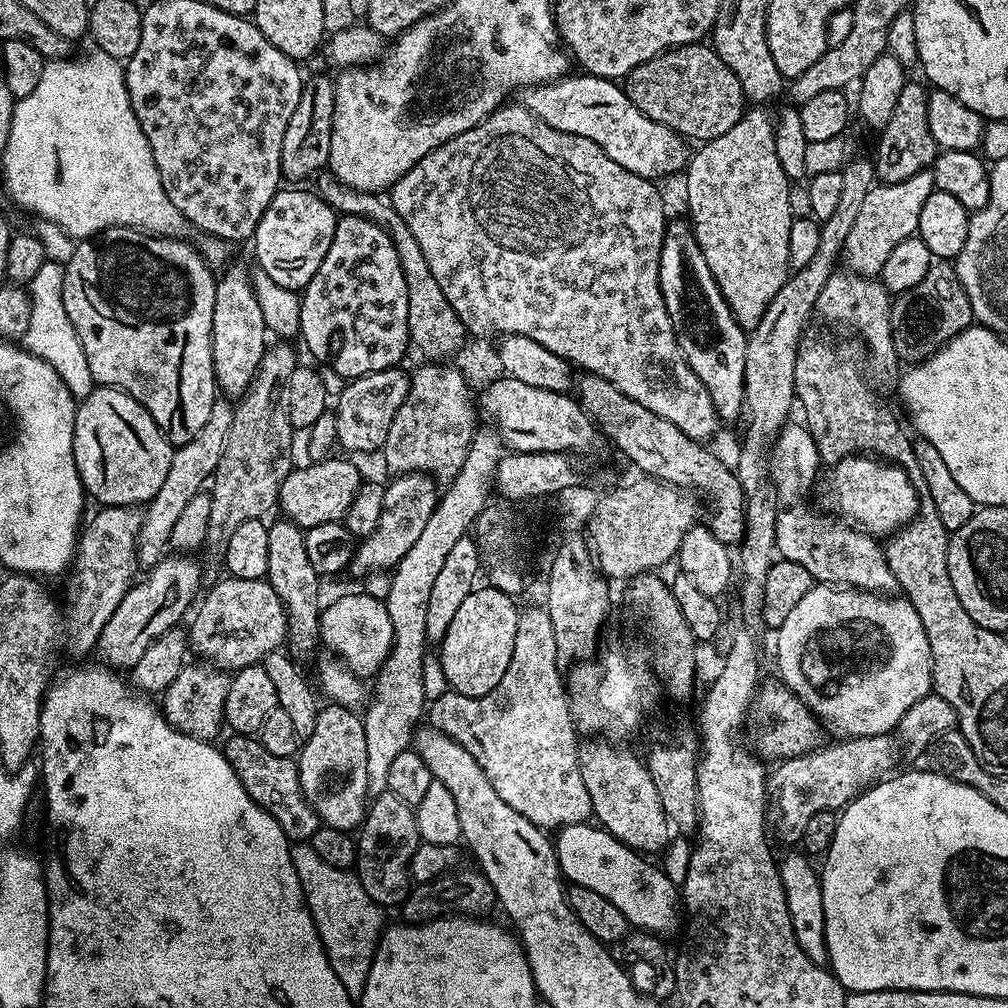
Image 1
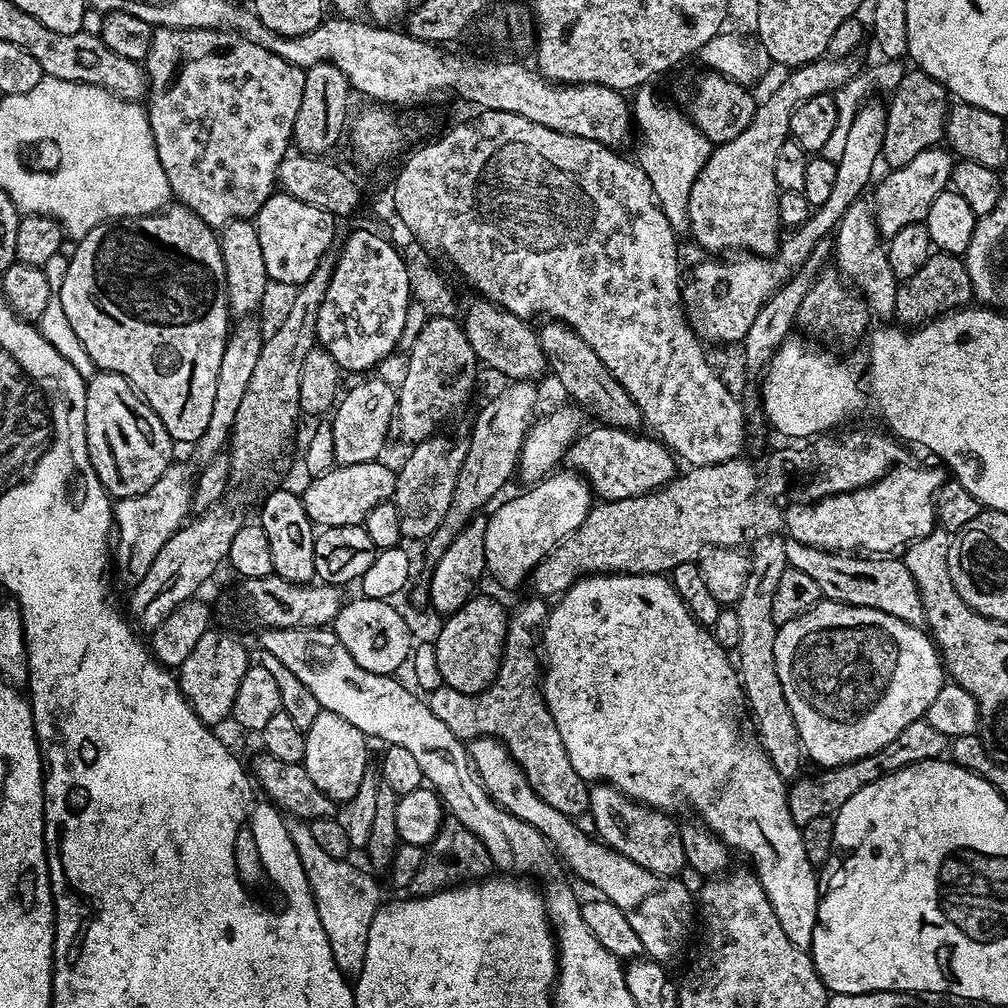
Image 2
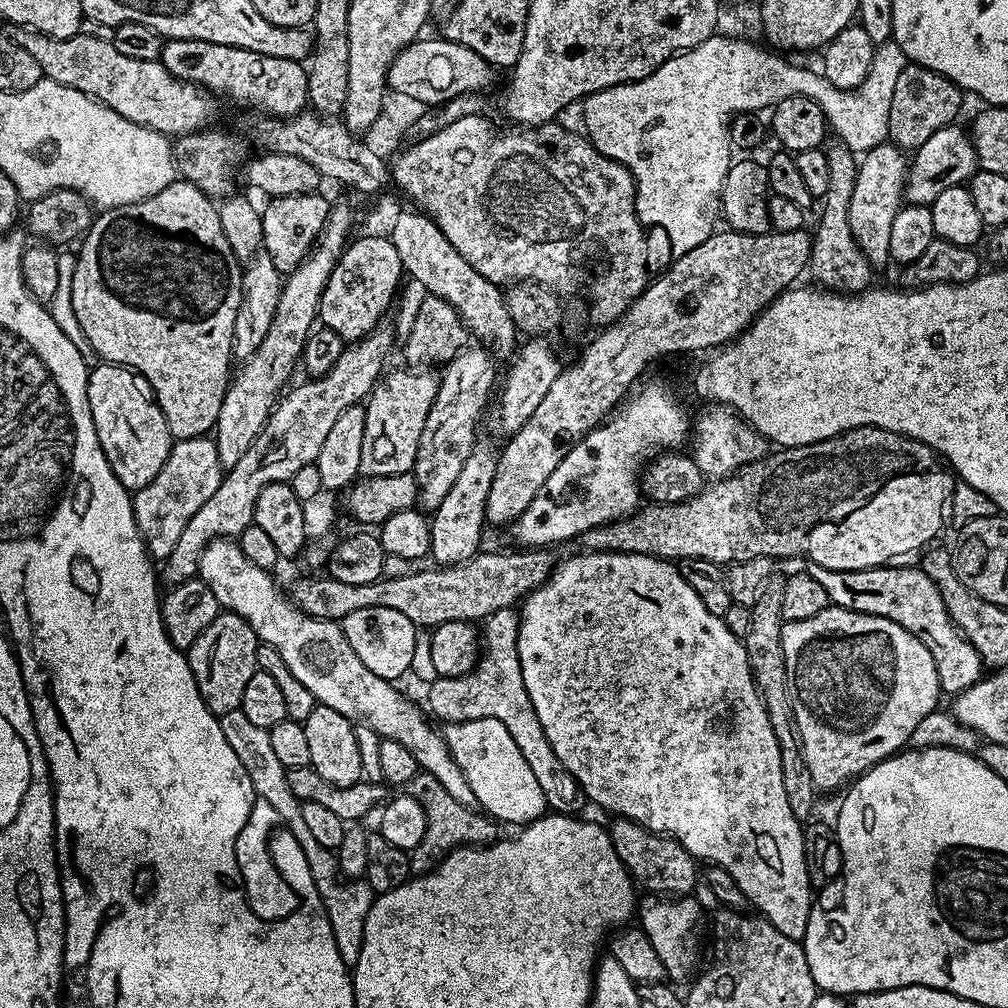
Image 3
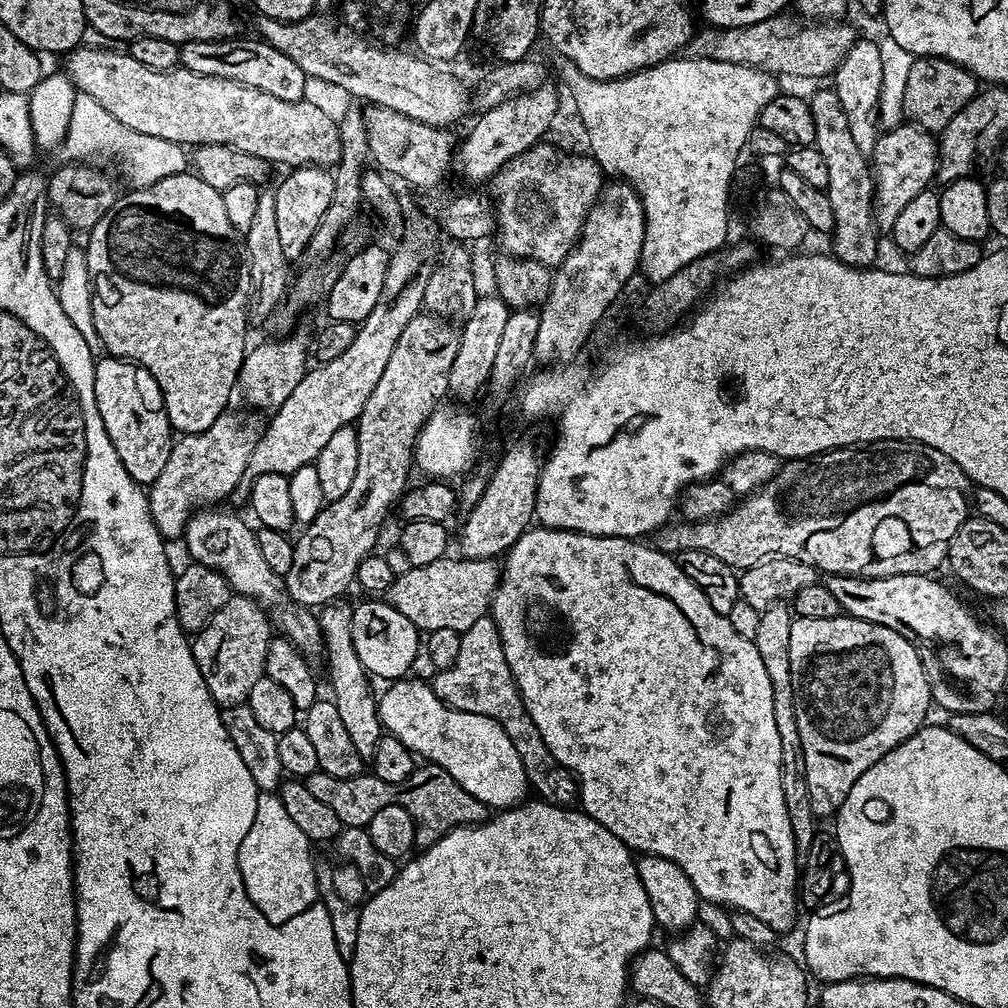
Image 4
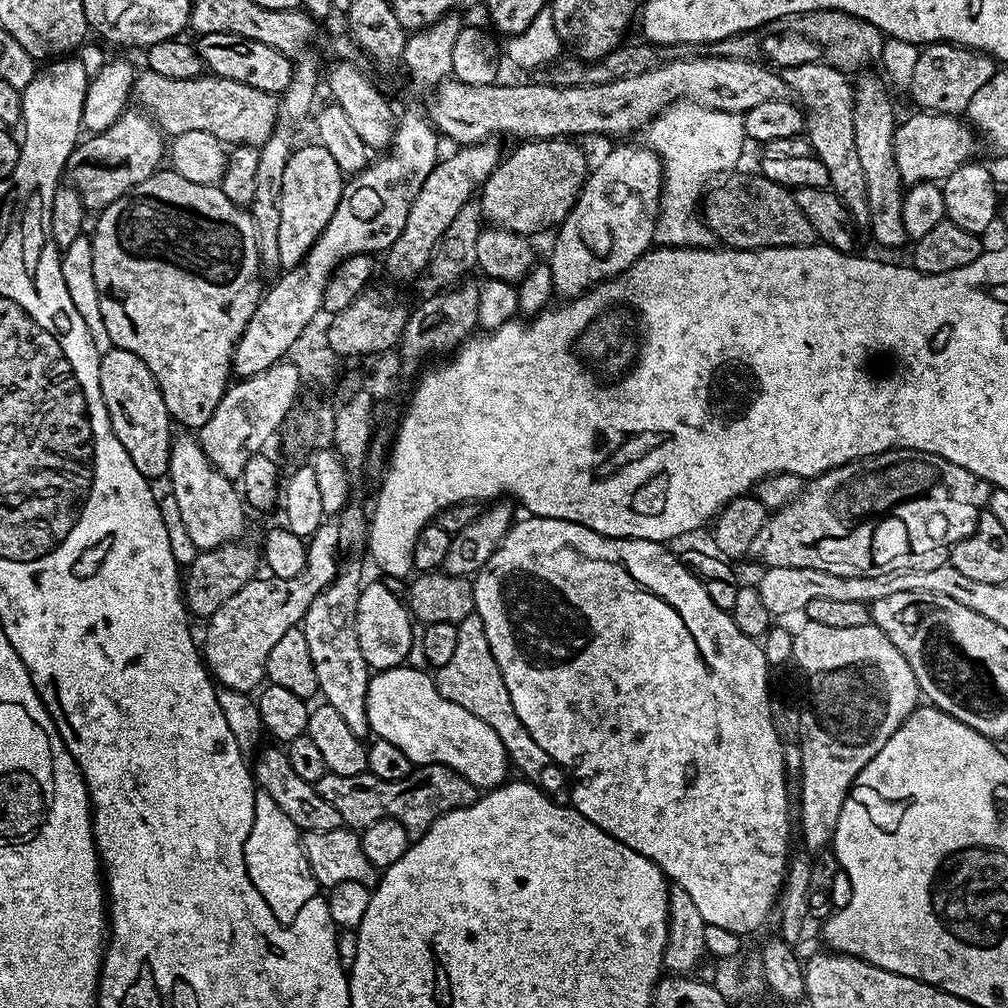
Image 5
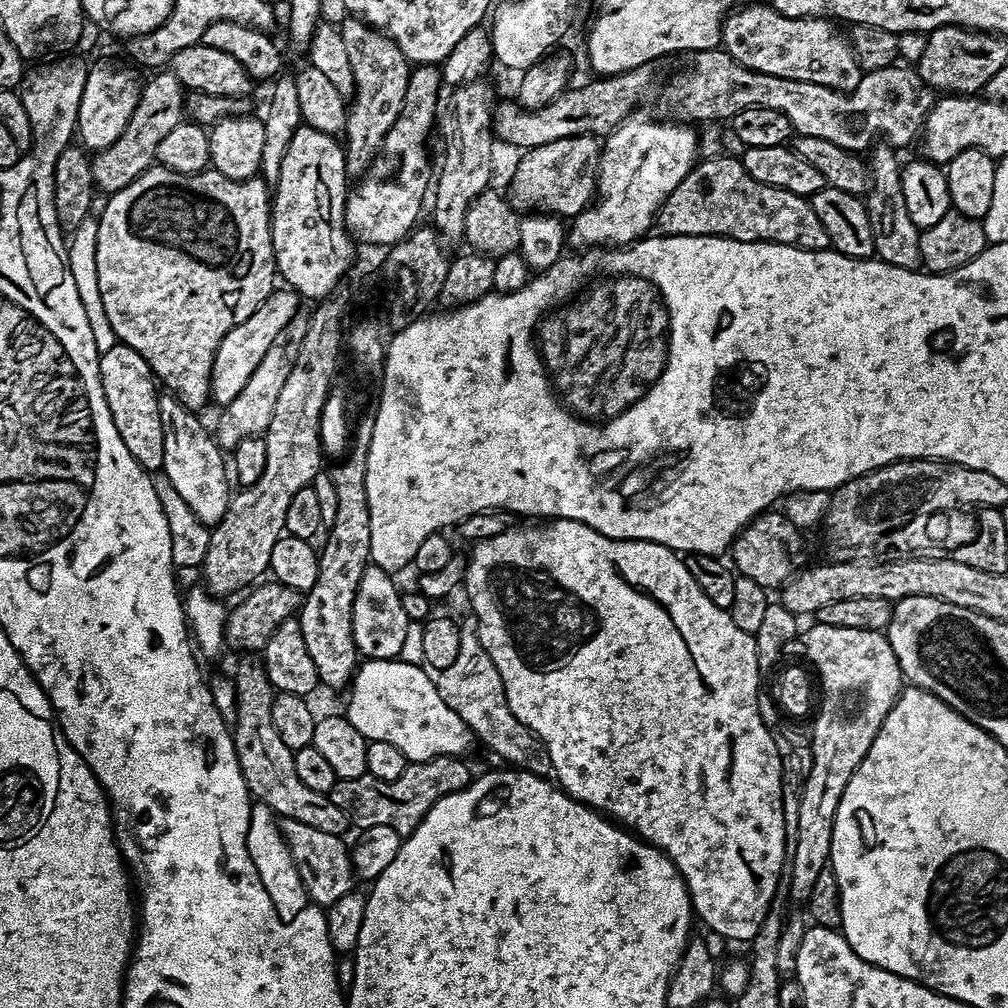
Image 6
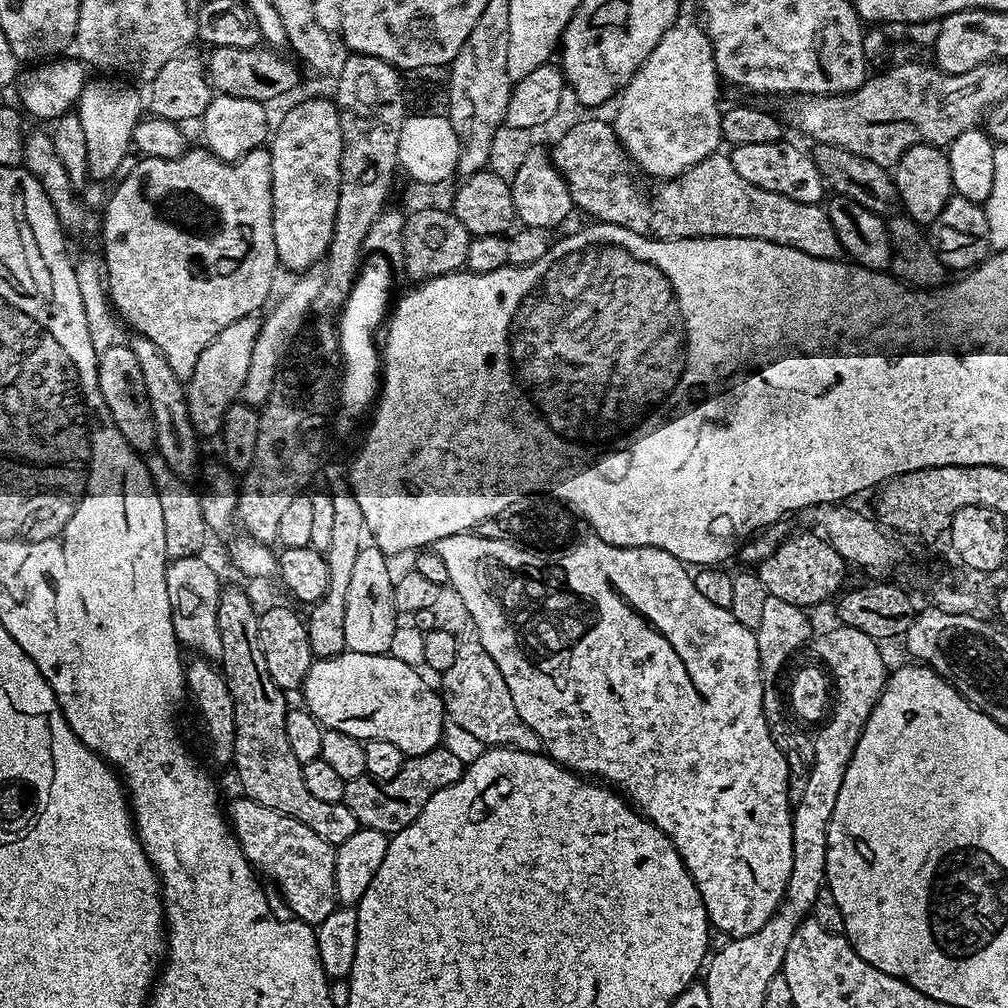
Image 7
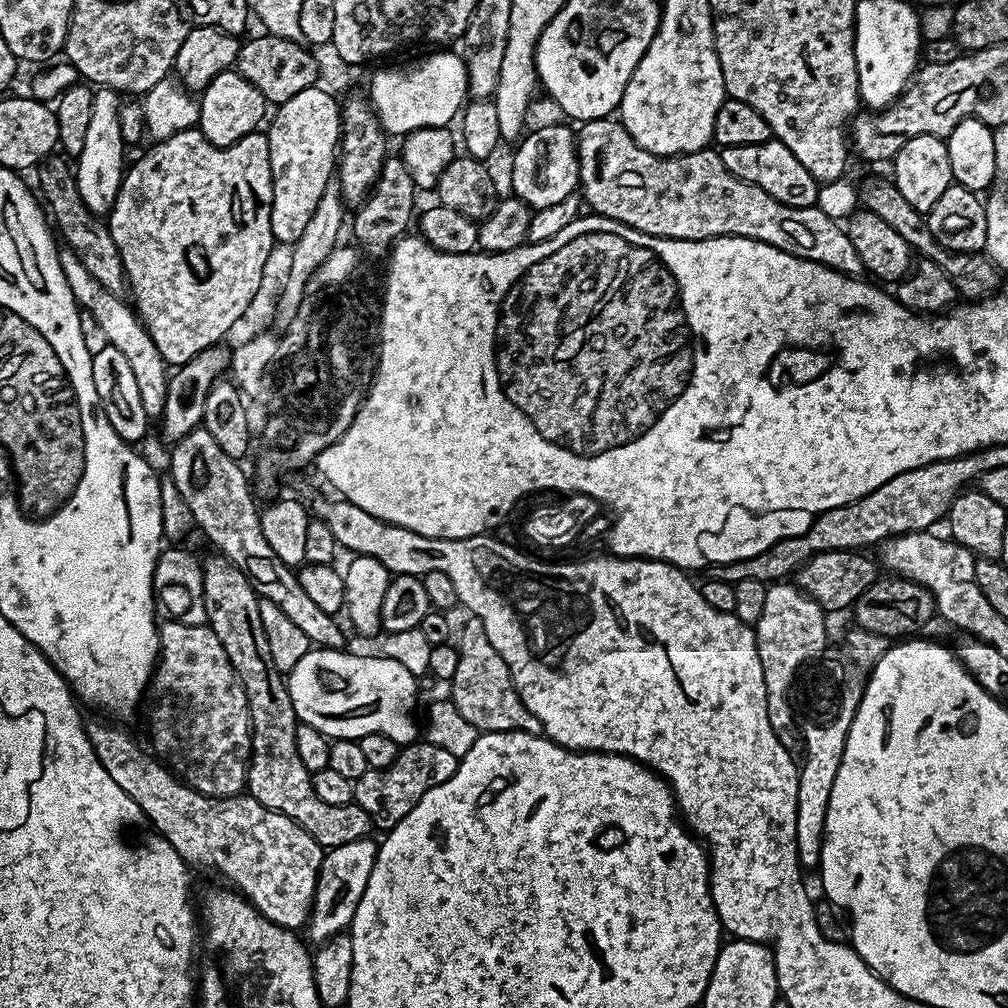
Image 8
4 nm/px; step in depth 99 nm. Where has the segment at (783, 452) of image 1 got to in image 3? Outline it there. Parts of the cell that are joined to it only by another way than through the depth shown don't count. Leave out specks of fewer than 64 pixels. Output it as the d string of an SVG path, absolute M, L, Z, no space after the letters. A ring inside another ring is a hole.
M812 564L810 571L814 578L818 578L818 583L826 589L828 599L835 607L878 618L890 618L890 622L898 622L898 626L914 634L914 638L918 638L934 658L941 693L955 694L974 686L982 679L980 655L970 641L956 629L946 610L946 602L942 602L938 586L930 582L923 567L894 567L896 566L839 572Z

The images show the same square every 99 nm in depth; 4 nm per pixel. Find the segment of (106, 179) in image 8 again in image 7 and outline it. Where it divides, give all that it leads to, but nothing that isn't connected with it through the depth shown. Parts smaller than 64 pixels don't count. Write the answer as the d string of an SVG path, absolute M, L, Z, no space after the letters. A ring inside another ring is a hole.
M110 76L101 77L85 83L76 107L85 130L87 170L93 181L106 180L121 171L126 152L132 146L133 130L144 112L143 97L126 84L127 81Z

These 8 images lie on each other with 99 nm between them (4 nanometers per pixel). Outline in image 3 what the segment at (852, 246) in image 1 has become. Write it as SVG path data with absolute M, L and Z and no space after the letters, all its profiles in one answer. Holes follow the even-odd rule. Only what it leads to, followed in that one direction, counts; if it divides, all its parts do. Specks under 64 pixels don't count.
M953 122L942 126L942 130L935 132L934 138L926 138L926 142L922 142L922 146L915 149L904 183L904 199L907 203L931 206L938 194L961 187L978 171L976 150L972 145L969 129L959 128L958 125L959 123Z

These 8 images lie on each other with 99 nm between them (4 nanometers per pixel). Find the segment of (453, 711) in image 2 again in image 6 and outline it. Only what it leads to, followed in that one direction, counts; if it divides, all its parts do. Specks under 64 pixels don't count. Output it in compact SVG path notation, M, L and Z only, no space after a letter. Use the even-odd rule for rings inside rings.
M468 618L460 624L461 641L458 655L446 669L442 669L435 677L435 684L442 700L462 718L477 741L480 740L496 756L501 756L505 765L520 769L521 772L538 774L545 778L553 775L550 754L546 746L529 728L510 710L506 702L506 690L502 686L502 674L498 674L498 666L490 662L490 654L482 646L476 633L475 619Z

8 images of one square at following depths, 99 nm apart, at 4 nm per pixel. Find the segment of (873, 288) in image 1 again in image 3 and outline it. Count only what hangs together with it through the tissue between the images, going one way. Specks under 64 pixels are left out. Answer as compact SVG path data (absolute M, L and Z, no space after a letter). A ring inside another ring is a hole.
M891 142L874 146L859 157L858 178L854 195L850 198L850 230L854 230L854 238L862 254L866 254L866 258L874 266L889 263L890 229L893 228L894 218L905 203L904 183L909 167L910 160L905 149L898 148Z

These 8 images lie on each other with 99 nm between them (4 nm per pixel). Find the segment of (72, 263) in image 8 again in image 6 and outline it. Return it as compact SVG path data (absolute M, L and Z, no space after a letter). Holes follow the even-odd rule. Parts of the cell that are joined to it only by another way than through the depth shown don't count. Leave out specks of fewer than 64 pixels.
M171 394L160 396L158 410L162 418L162 442L164 443L164 466L162 471L170 478L171 485L178 490L179 497L190 506L190 510L207 526L215 526L226 514L228 504L234 495L228 489L230 472L224 469L226 456L213 433L199 420L193 409L182 406Z

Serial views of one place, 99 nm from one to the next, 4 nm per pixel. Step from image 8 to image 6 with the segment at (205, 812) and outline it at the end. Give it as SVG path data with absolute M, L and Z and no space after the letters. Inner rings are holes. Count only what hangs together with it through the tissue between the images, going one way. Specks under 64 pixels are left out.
M281 819L279 826L294 858L294 866L302 878L302 886L308 891L309 901L313 905L327 910L331 904L338 902L338 898L342 898L342 894L353 891L352 854L344 836L326 834L326 830L314 830L314 826L306 826L306 822Z

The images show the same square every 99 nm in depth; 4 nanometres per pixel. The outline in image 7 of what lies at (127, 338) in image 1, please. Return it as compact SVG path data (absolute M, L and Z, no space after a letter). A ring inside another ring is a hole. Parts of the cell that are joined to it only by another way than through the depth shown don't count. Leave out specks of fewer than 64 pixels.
M261 146L250 150L241 160L219 160L207 147L189 147L186 152L176 158L156 158L145 156L138 159L136 165L123 173L124 181L112 192L108 200L108 209L102 220L102 236L104 232L104 252L102 251L102 271L106 277L108 298L113 309L125 325L129 324L137 336L145 336L162 350L166 362L170 362L170 370L182 378L194 374L194 366L198 366L198 358L230 322L238 322L242 318L259 313L264 303L269 303L268 295L272 292L272 283L276 280L276 247L274 246L274 226L272 225L272 153Z

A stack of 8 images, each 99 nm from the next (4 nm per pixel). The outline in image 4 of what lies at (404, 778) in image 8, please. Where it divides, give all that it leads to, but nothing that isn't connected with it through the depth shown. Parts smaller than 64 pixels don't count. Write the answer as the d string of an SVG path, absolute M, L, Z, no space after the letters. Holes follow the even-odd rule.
M429 762L421 763L414 770L414 774L406 778L406 782L397 784L382 782L382 778L371 774L334 778L322 771L310 774L306 777L306 783L314 798L319 798L324 805L330 806L330 810L334 810L334 814L338 814L344 828L365 827L364 808L375 810L388 804L404 807L406 813L413 819L415 847L420 850L434 846L434 842L450 834L450 830L465 828L471 824L483 824L490 816L490 809L482 802L478 802L474 794L462 790L462 786L458 786L458 782L454 782L454 778L450 778L450 774L442 766Z

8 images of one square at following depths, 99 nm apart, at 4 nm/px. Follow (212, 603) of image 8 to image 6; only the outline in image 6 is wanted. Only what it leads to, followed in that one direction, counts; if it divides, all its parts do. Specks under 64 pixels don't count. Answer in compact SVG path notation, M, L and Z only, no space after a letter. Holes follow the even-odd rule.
M248 654L236 664L234 679L236 682L236 719L232 728L232 741L238 754L238 766L242 766L242 774L246 778L246 786L253 801L264 804L277 817L293 820L294 822L306 822L306 826L314 826L314 830L326 830L326 834L344 836L347 828L350 828L350 821L326 792L309 790L298 778L298 773L294 771L294 752L286 742L278 735L278 730L274 726L274 717L270 715L274 710L274 689L272 683L268 681L268 676L264 672L264 665L255 655Z

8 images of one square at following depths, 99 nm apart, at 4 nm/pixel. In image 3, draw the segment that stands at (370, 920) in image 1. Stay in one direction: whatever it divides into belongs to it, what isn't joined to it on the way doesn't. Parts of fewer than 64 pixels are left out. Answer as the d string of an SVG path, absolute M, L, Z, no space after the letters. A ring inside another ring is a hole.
M240 707L220 717L220 725L222 734L226 734L226 742L230 742L234 754L238 754L238 762L242 762L246 774L250 774L250 782L257 797L270 802L270 806L278 810L283 827L292 833L298 846L302 846L302 854L306 854L306 862L310 862L310 874L314 874L314 886L326 906L330 930L334 930L334 942L338 942L338 954L342 954L344 964L355 966L358 954L362 950L366 914L370 914L370 906L374 899L372 887L363 878L341 876L335 851L319 844L310 834L306 821L302 819L302 801L288 788L288 769L282 766L282 762L278 762L274 749L270 746L268 729L254 726L254 722L247 720Z

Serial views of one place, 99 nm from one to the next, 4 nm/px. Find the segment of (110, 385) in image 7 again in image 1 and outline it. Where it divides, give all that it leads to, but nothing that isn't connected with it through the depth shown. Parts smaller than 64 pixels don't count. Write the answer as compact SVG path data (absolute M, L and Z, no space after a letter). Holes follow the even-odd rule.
M93 387L89 396L83 397L76 405L74 422L74 462L78 466L80 481L84 484L85 493L97 500L97 505L111 506L127 504L144 506L158 494L166 474L170 470L173 445L164 437L164 431L150 418L150 414L130 394L121 388Z

